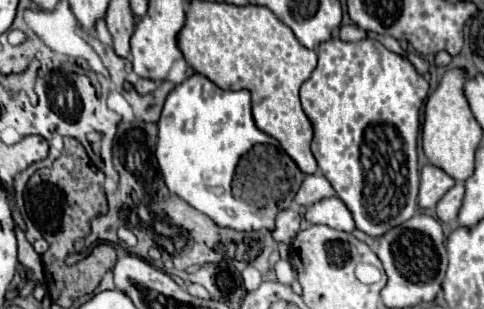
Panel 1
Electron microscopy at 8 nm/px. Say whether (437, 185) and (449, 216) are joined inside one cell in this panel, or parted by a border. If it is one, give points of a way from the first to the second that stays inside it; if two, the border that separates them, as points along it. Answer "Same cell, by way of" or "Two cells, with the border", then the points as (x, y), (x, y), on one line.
Two cells, with the border (434, 210), (437, 205), (437, 202), (441, 200), (441, 198), (456, 184), (456, 182)

